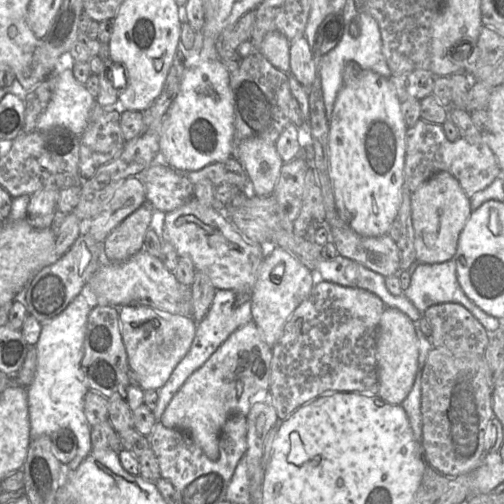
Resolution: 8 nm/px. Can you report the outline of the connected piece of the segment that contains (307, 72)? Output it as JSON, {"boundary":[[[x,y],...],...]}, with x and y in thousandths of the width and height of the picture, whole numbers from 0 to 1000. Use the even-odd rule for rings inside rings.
{"boundary":[[[603,71],[585,75],[575,83],[573,143],[613,187],[625,153],[625,125]]]}

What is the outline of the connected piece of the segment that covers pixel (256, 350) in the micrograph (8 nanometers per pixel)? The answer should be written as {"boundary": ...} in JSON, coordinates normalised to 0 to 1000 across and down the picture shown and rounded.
{"boundary":[[[500,635],[466,655],[419,708],[365,758],[327,812],[317,837],[371,859],[405,901],[429,913],[435,865],[462,821],[488,825],[504,794],[534,776],[540,690]]]}

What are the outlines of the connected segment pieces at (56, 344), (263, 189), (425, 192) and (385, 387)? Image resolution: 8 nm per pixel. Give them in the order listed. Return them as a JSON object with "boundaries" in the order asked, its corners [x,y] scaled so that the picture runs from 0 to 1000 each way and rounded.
{"boundaries":[[[[157,583],[109,631],[85,641],[73,683],[73,726],[65,758],[54,770],[60,835],[60,875],[121,851],[139,851],[153,869],[155,891],[149,909],[135,921],[121,921],[117,964],[135,950],[137,937],[151,933],[181,899],[181,845],[167,821],[167,788],[177,774],[161,730],[167,704],[167,671],[181,611],[171,589]]],[[[512,272],[488,274],[472,292],[472,319],[494,347],[504,385],[538,387],[563,325],[546,284]]],[[[873,339],[837,363],[815,385],[825,518],[857,524],[901,514],[913,460],[935,421],[933,393],[893,343]]],[[[764,609],[744,683],[746,784],[774,804],[796,804],[821,762],[829,726],[829,675],[821,639],[798,617]]]]}

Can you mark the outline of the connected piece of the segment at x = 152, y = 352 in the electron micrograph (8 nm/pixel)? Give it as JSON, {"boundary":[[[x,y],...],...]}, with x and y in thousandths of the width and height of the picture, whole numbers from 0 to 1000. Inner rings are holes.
{"boundary":[[[250,605],[238,615],[238,653],[252,698],[256,732],[266,736],[286,774],[315,774],[351,722],[375,696],[391,641],[381,629],[312,621],[296,607]]]}

